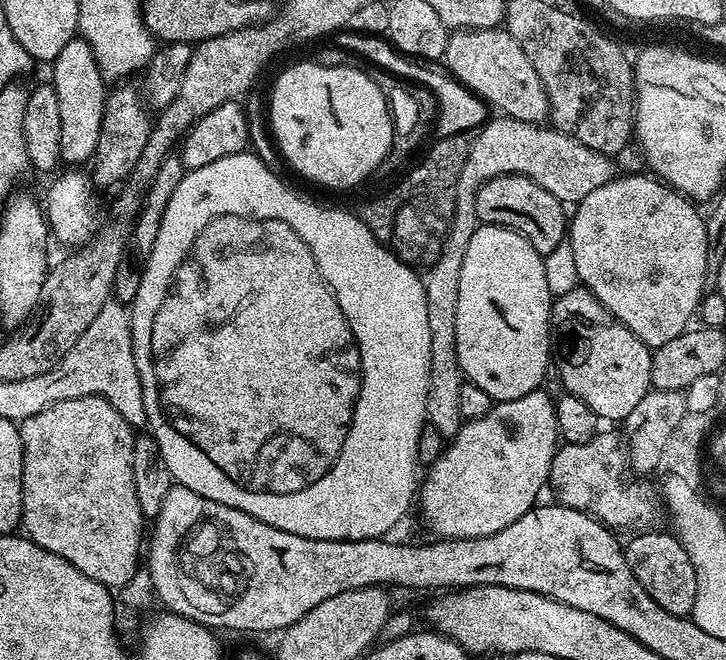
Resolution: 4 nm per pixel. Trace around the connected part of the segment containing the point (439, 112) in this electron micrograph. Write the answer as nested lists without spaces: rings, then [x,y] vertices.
[[[344,30],[339,33],[339,47],[344,48],[350,54],[361,56],[364,60],[369,60],[369,65],[382,68],[385,72],[391,72],[393,76],[401,81],[409,82],[413,80],[416,84],[421,84],[424,88],[429,88],[436,95],[436,133],[437,137],[453,136],[459,132],[471,133],[473,130],[479,129],[481,125],[489,119],[490,108],[485,104],[476,93],[461,84],[455,76],[447,71],[439,70],[435,72],[435,67],[429,66],[424,62],[417,62],[415,59],[409,58],[403,52],[396,51],[387,39],[379,40],[376,36],[363,36],[360,32],[352,32],[353,30]]]

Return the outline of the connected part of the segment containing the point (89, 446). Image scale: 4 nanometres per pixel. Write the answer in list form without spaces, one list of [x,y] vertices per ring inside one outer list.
[[[87,396],[86,398],[70,398],[66,402],[54,402],[54,406],[46,406],[38,414],[30,418],[19,421],[20,437],[22,438],[22,514],[20,522],[23,531],[29,540],[32,540],[42,550],[50,554],[58,554],[58,558],[66,558],[70,566],[77,568],[86,578],[94,578],[94,582],[104,585],[109,590],[119,590],[124,585],[132,581],[132,576],[138,570],[136,559],[141,559],[142,544],[140,548],[140,539],[146,536],[146,517],[140,503],[138,494],[134,490],[134,470],[132,469],[132,444],[134,439],[134,429],[132,425],[126,423],[122,414],[110,402],[106,402],[101,396]]]

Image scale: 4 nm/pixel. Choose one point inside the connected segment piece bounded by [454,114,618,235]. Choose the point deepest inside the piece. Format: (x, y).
(559, 163)

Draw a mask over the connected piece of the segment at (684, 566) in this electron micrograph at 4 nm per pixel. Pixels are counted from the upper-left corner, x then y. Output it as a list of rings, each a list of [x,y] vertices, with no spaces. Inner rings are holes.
[[[652,530],[641,531],[644,532],[641,536],[636,536],[629,544],[623,545],[622,551],[626,562],[630,566],[634,578],[638,578],[638,582],[642,582],[646,594],[650,594],[650,598],[654,598],[654,602],[658,602],[658,606],[662,606],[662,610],[670,610],[670,614],[675,616],[691,617],[694,610],[694,594],[698,594],[694,562],[690,562],[690,554],[686,554],[686,550],[671,531],[668,531],[669,533],[648,531]]]

